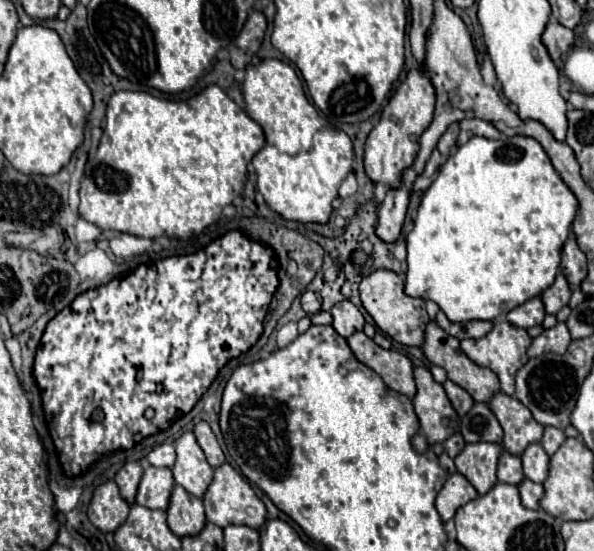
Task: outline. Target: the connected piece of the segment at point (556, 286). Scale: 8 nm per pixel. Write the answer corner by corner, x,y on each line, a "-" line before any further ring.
558,275
556,281
552,283
552,287
546,289
540,297
542,297
542,301
544,301
546,313
556,315
556,313
558,313
564,305
568,305
568,301
570,301
570,287
568,287
566,277

